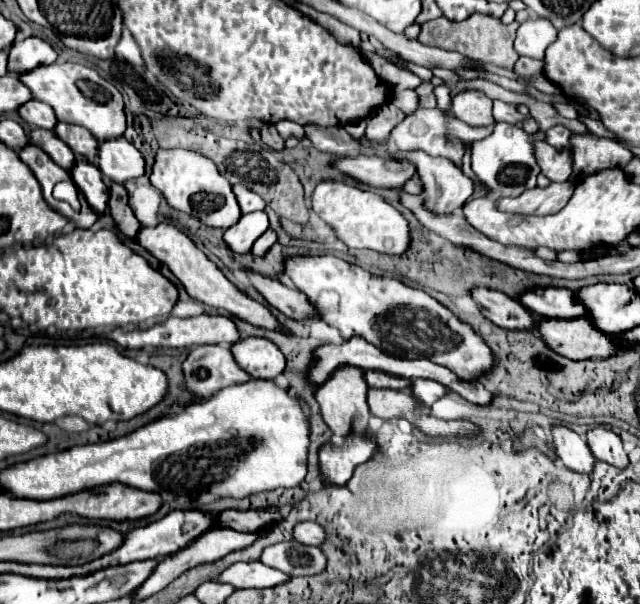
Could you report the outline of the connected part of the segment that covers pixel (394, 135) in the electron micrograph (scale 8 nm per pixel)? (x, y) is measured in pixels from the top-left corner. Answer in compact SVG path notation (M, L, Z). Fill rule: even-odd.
M418 108L416 112L408 114L408 118L390 132L388 150L424 150L430 156L444 156L444 158L456 162L456 166L462 166L462 156L466 154L466 148L474 140L486 138L490 132L492 132L492 126L486 126L486 128L466 126L462 120L458 120L456 116L452 116L450 112L444 112L440 108L434 108L434 110Z

